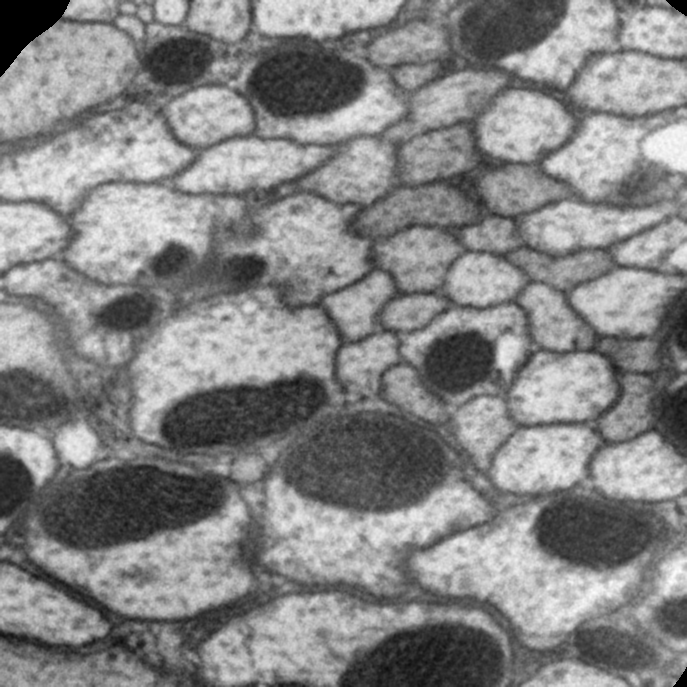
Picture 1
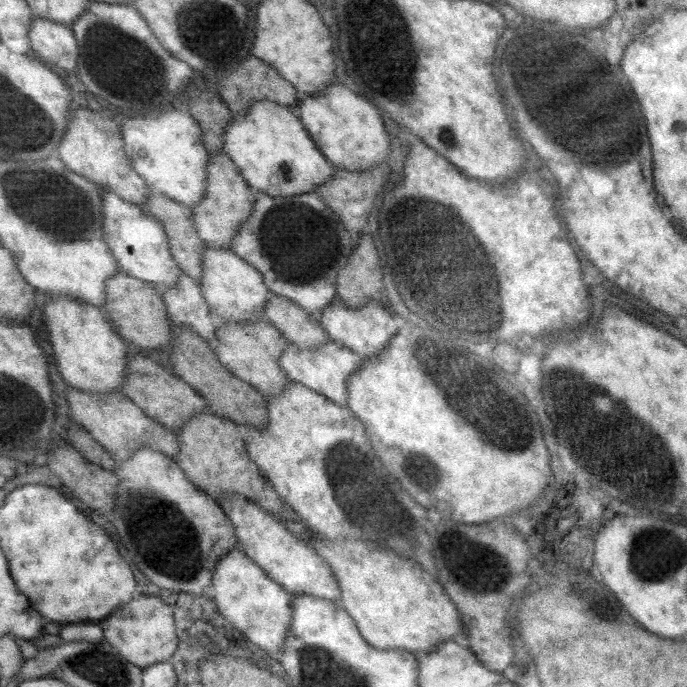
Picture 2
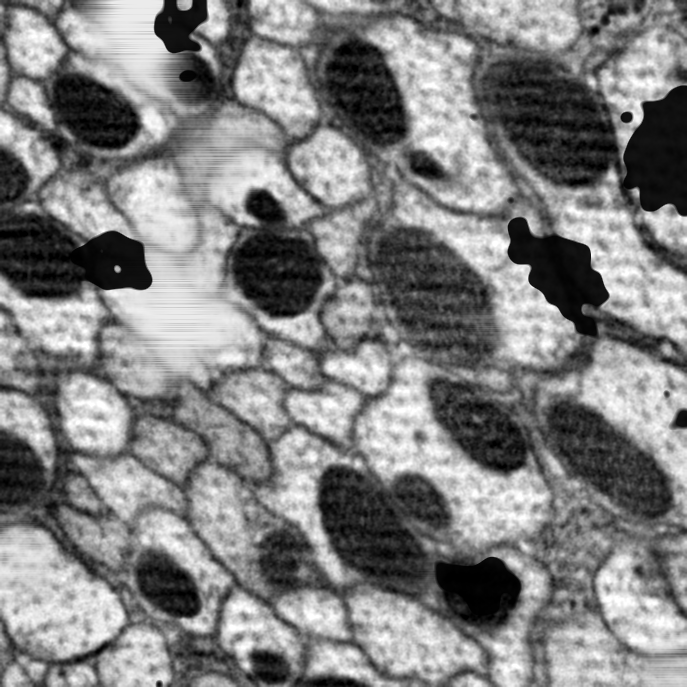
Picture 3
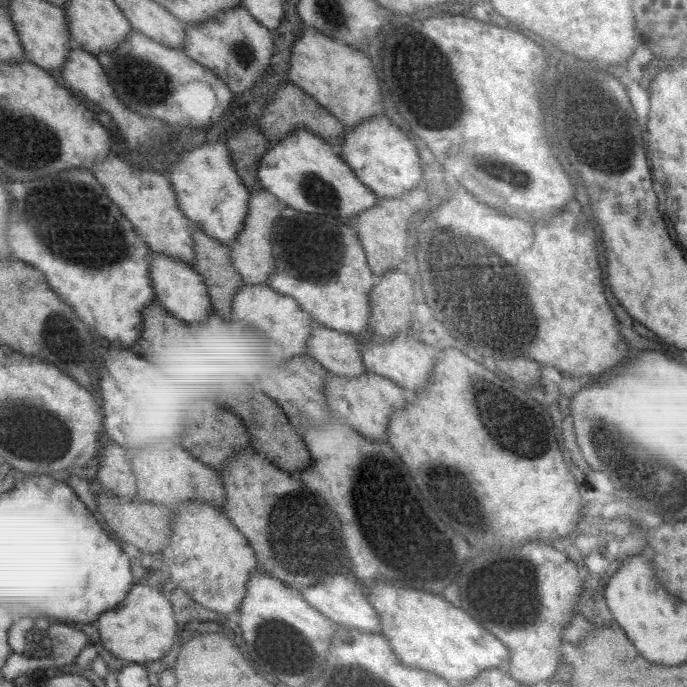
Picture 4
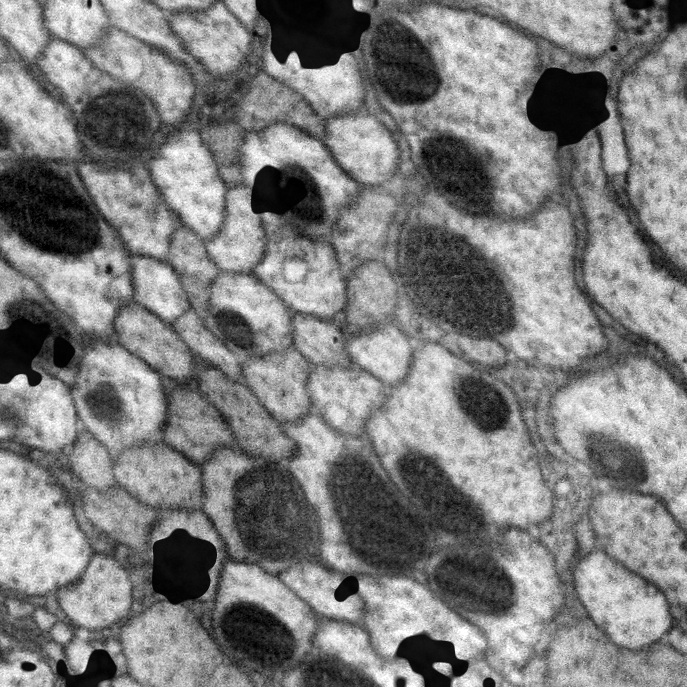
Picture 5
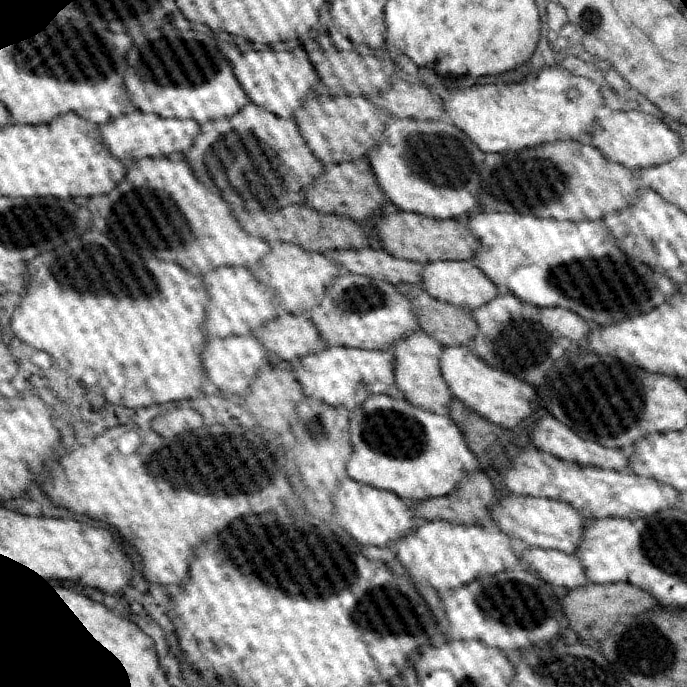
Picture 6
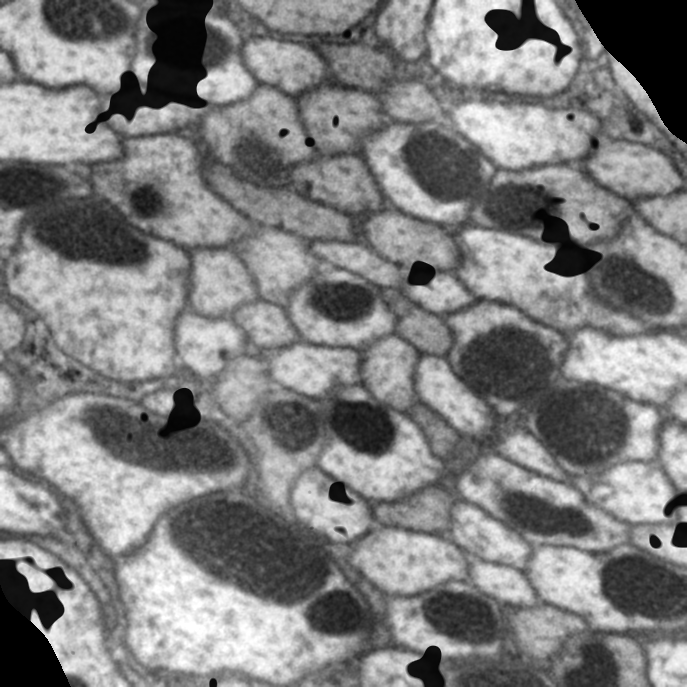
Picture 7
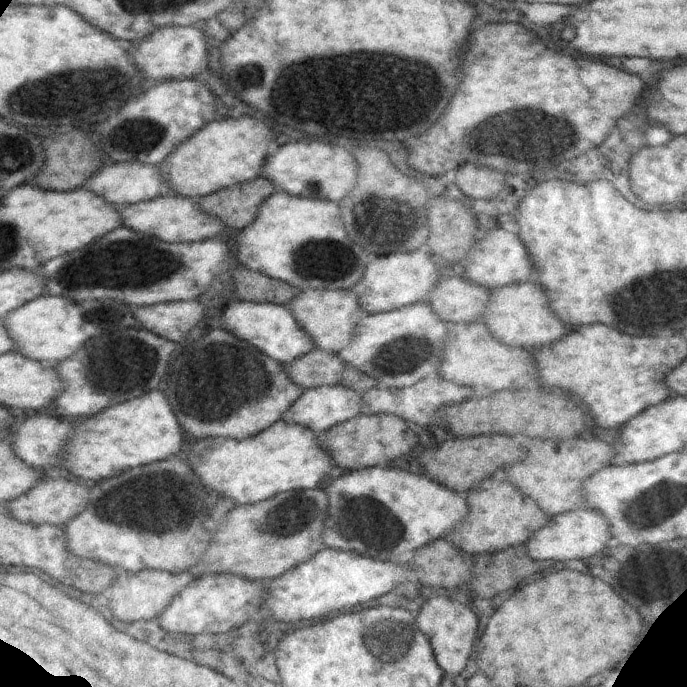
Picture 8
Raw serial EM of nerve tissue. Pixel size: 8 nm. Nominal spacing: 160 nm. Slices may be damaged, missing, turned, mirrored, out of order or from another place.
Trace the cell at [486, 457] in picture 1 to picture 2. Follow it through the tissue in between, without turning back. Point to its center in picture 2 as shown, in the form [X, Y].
[352, 194]

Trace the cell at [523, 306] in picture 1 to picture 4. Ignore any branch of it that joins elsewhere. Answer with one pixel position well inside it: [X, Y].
[254, 256]

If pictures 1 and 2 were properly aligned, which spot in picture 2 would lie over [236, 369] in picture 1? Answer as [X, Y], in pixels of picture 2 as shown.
[426, 417]

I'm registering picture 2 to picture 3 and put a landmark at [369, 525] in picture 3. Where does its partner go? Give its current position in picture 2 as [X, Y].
[382, 503]

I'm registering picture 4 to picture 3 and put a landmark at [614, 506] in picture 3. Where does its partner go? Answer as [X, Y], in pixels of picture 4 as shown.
[627, 499]

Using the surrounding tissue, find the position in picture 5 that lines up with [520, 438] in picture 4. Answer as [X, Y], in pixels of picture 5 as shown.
[479, 414]

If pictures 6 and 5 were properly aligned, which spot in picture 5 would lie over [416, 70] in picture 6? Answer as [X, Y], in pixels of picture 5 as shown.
[86, 502]

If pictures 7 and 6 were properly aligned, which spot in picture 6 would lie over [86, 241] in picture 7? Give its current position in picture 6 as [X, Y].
[75, 273]

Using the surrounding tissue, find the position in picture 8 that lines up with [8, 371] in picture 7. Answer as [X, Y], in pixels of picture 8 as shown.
[638, 142]

